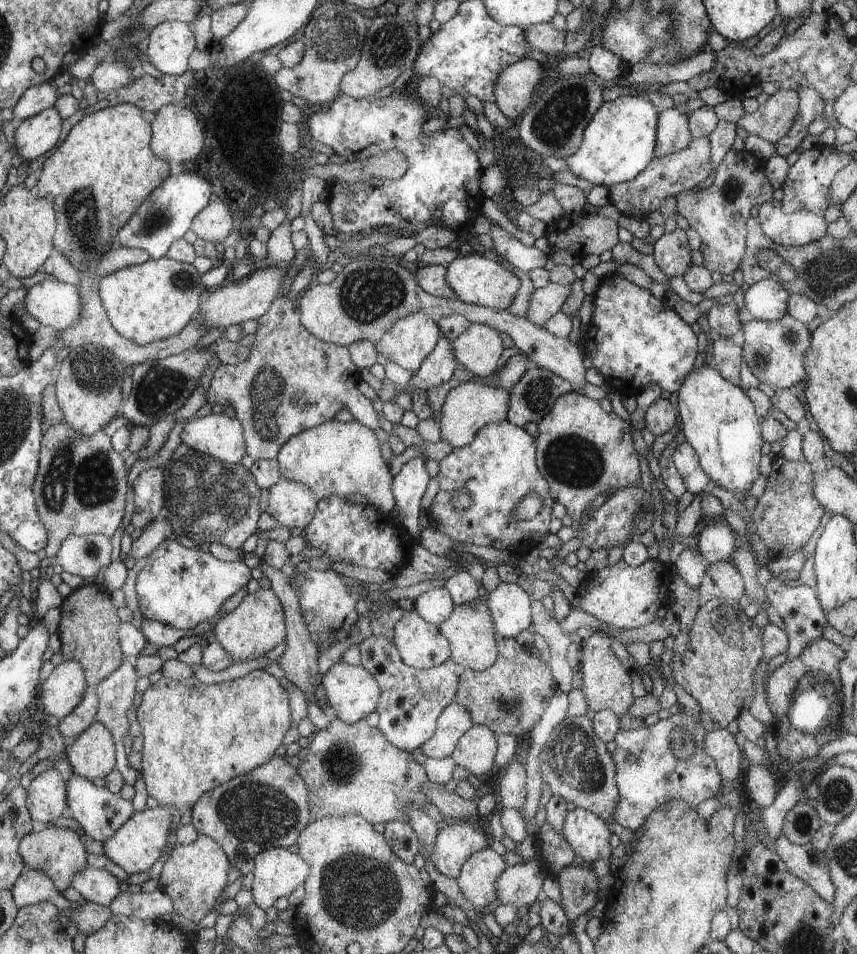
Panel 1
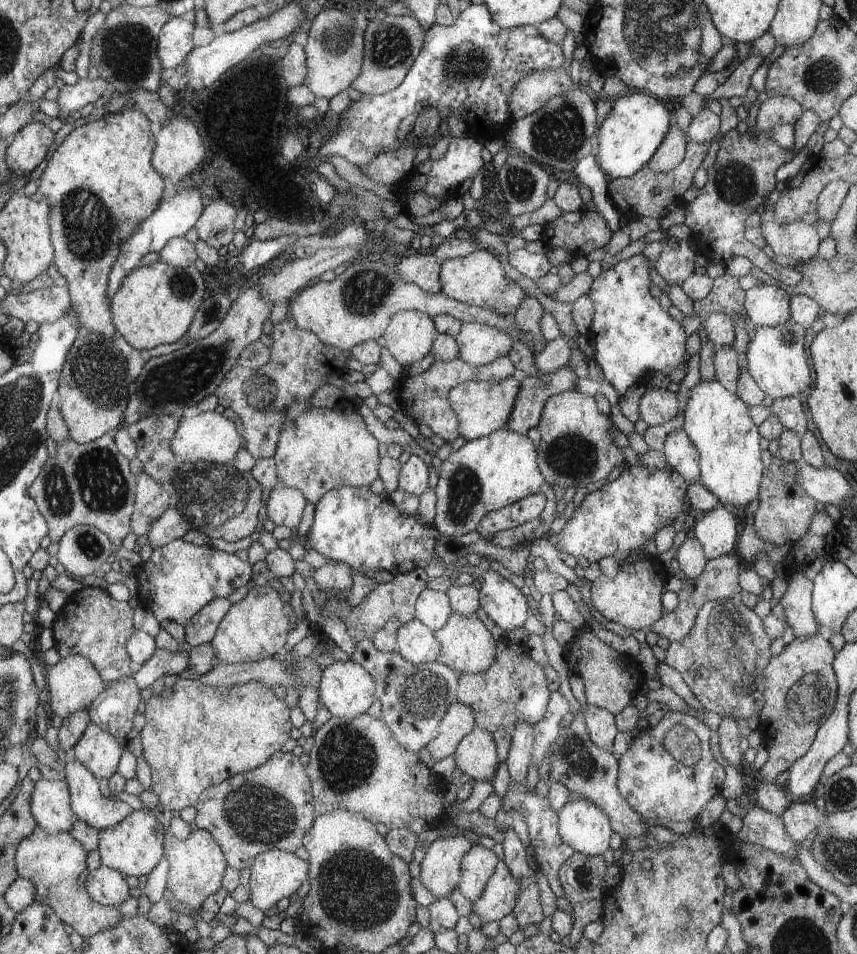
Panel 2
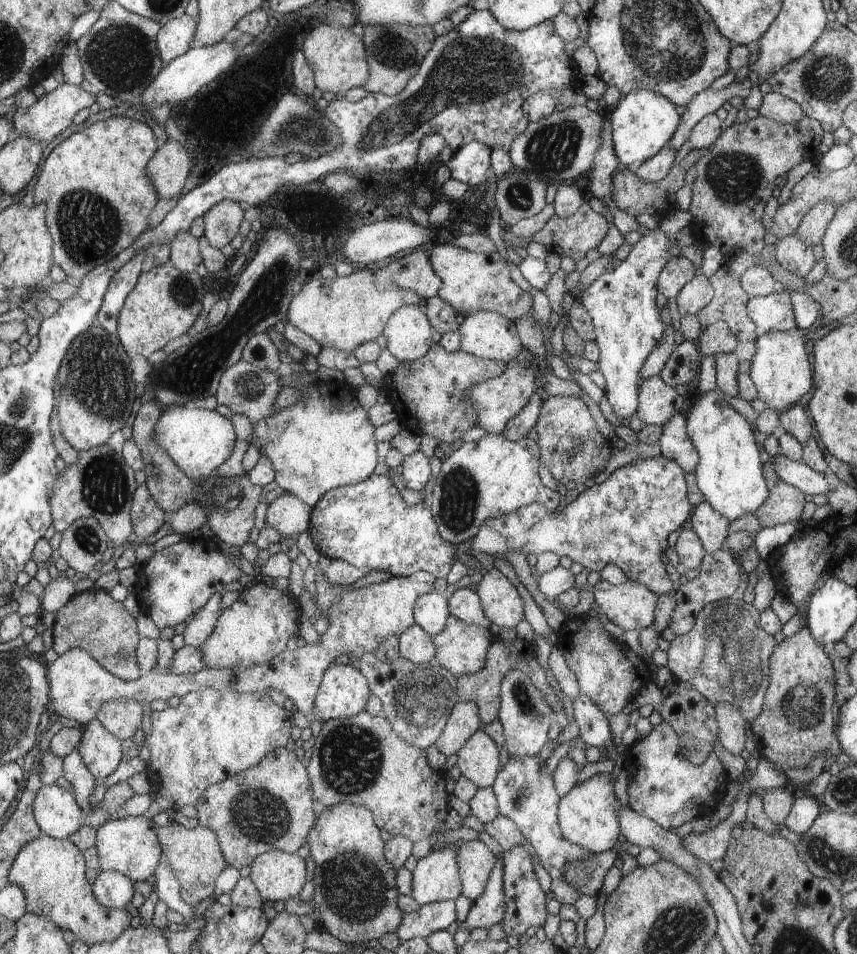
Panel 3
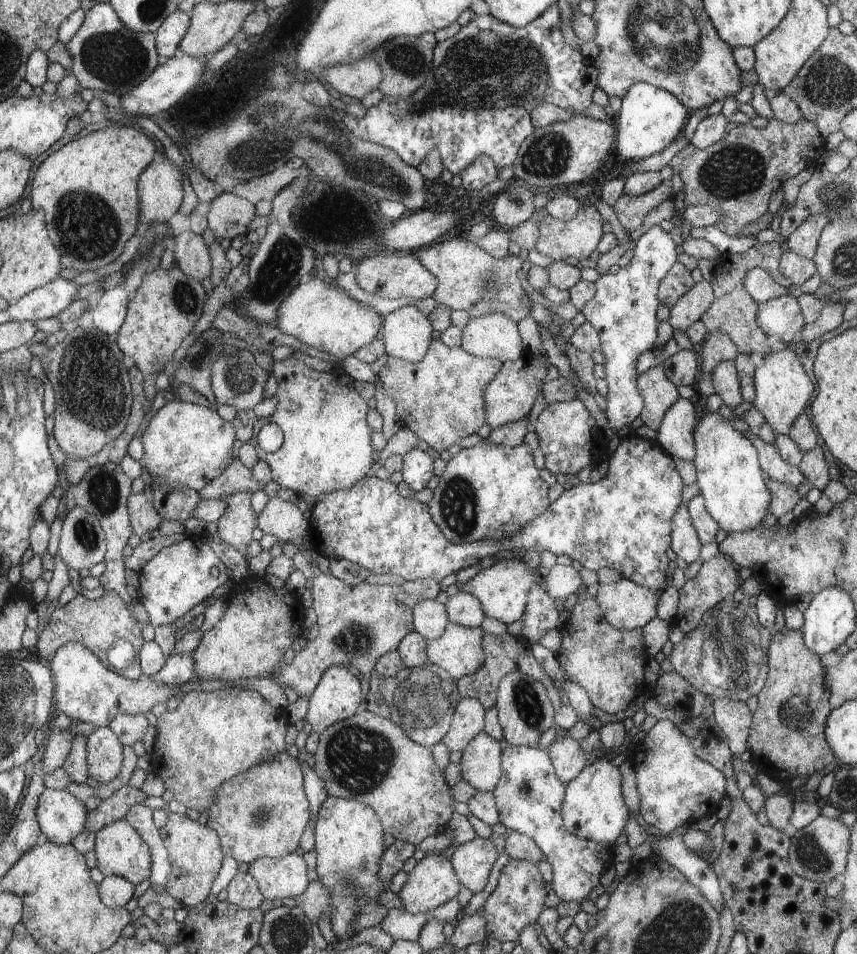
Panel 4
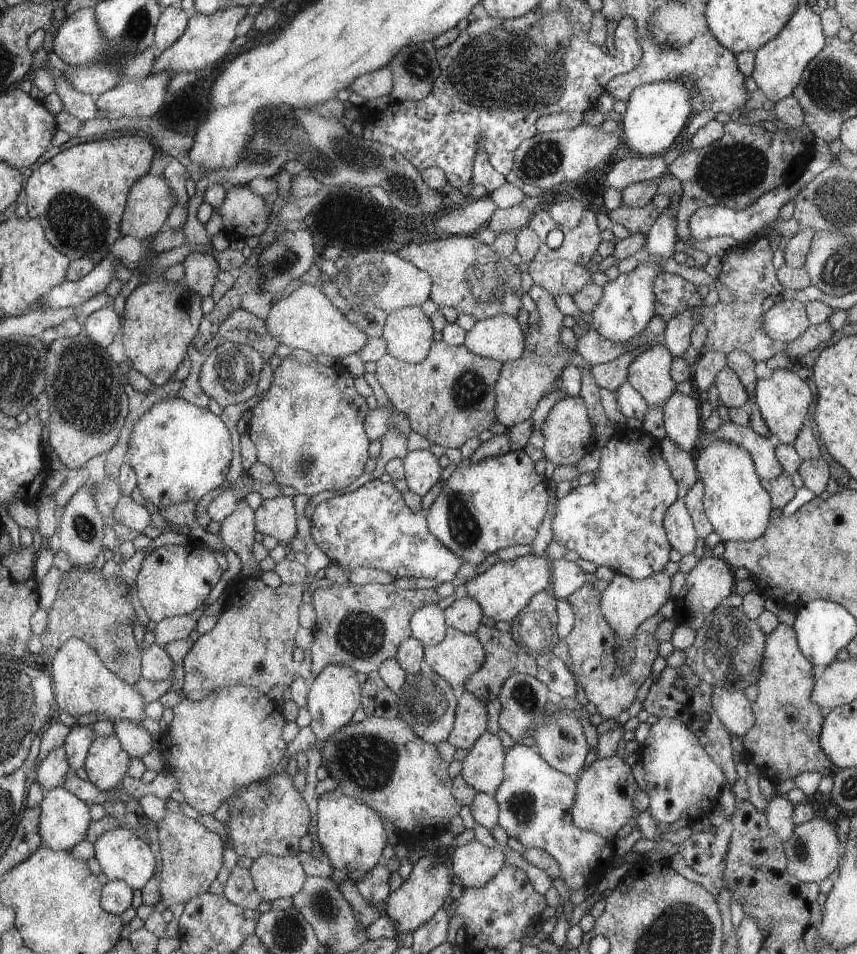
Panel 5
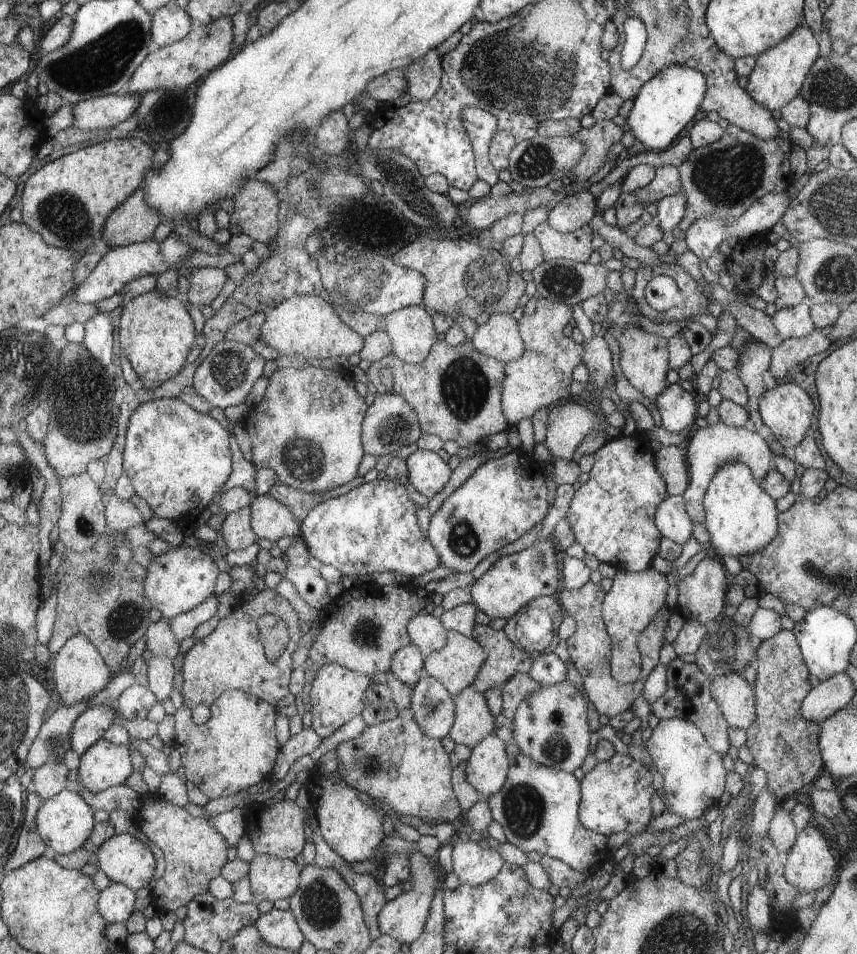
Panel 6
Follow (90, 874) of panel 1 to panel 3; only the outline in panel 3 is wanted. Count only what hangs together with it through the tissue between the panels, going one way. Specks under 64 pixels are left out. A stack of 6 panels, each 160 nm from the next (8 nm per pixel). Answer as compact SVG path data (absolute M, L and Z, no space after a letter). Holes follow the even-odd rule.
M115 871L100 872L91 888L98 903L114 909L126 909L136 892L130 878Z

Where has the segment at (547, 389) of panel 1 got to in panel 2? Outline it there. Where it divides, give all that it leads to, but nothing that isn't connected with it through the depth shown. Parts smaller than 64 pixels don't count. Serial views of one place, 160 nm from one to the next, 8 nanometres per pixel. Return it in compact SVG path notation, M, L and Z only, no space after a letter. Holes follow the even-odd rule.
M569 366L559 368L553 373L539 372L536 377L527 376L522 381L520 394L518 394L517 402L513 406L512 416L509 418L509 422L505 427L521 435L526 435L530 428L538 427L545 402L552 395L557 395L564 391L571 391L572 389L575 390L576 379L578 377L570 370Z

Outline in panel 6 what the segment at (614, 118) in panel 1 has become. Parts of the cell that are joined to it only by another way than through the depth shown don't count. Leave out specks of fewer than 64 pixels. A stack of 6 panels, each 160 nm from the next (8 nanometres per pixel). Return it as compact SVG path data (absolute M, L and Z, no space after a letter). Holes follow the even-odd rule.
M672 65L653 76L633 98L633 107L626 118L627 130L632 130L635 138L650 151L666 150L686 124L698 114L700 102L708 92L705 74L694 67Z

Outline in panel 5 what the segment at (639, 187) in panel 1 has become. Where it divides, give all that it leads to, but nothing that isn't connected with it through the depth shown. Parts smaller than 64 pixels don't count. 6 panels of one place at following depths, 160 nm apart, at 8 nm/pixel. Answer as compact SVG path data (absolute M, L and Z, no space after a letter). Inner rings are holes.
M658 194L644 208L630 208L624 204L608 212L608 218L615 224L621 224L631 233L644 233L652 228L656 219L666 208L670 207L671 198L666 194Z

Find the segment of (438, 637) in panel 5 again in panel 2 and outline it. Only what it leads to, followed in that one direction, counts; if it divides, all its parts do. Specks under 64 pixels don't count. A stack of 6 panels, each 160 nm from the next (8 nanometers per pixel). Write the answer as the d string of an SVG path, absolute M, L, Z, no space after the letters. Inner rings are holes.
M424 590L417 598L416 618L435 633L449 622L452 616L452 602L448 602L444 591Z

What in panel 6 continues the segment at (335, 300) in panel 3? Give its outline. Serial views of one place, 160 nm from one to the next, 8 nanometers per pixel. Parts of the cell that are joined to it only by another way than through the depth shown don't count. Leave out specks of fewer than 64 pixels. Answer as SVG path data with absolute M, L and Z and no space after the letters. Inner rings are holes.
M294 295L292 298L285 300L282 304L275 306L267 311L265 323L261 328L260 340L274 348L279 356L293 354L302 354L311 363L316 360L324 360L324 358L332 358L332 356L346 355L350 356L354 353L359 353L364 348L364 338L358 333L350 329L340 317L340 311L334 303L327 303L325 299L318 296L310 295Z

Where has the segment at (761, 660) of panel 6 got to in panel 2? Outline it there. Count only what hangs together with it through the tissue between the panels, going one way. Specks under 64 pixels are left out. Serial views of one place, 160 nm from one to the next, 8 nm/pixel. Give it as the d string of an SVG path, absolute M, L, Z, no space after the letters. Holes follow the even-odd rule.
M816 633L802 638L795 637L769 662L765 670L766 704L758 716L757 725L763 738L762 745L768 751L768 759L756 774L752 787L758 778L772 783L780 772L789 770L794 762L812 748L821 722L833 712L836 702L837 682L832 670L834 654L837 652L834 652L828 640Z

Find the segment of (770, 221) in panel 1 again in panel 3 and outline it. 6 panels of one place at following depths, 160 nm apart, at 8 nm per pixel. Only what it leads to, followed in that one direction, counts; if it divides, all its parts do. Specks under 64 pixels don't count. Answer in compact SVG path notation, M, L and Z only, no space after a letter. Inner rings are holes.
M797 233L783 238L778 237L778 241L774 244L777 262L798 277L807 278L815 264L813 247L800 240Z

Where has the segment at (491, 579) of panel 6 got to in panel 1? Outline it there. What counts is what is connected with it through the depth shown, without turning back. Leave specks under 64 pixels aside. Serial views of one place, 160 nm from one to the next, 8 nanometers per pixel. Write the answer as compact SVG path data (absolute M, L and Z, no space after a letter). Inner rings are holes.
M500 582L496 589L489 592L485 602L488 604L490 614L494 619L494 626L500 637L509 639L516 637L522 630L530 629L530 598L518 584Z

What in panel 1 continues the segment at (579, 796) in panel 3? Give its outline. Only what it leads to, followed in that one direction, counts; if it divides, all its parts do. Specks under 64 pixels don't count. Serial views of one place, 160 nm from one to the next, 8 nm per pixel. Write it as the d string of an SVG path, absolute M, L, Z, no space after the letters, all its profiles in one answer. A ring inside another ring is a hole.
M576 807L568 811L561 833L577 853L577 857L586 863L595 863L598 859L609 858L610 830L592 811Z

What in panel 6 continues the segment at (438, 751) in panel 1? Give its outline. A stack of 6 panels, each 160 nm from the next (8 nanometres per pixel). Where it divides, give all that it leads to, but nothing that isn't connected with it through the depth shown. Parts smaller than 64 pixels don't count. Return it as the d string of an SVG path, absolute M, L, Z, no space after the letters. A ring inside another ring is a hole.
M473 685L461 690L455 697L456 722L450 729L450 738L455 744L466 744L473 748L494 732L496 716L490 710L485 695Z

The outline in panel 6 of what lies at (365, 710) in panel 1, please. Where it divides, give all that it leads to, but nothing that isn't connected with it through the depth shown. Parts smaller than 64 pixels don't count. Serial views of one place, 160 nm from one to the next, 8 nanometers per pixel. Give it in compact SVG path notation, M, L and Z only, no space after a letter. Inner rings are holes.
M338 663L322 665L313 680L312 689L308 698L312 704L312 728L318 733L321 739L329 737L332 732L348 722L350 718L358 716L364 708L362 698L364 690L373 683L372 678L362 676L359 672L351 671Z

